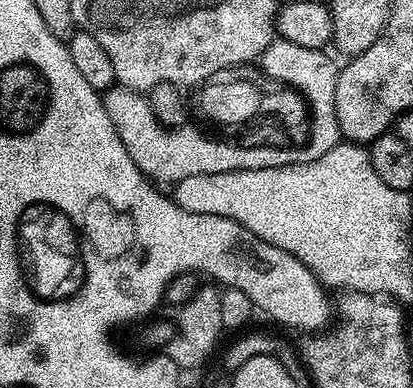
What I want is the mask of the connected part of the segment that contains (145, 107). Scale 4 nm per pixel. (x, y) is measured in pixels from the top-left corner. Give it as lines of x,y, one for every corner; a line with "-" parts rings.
273,39
270,47
266,47
266,51
262,51
258,58
259,68
263,69
267,77
290,86
308,101
316,141
312,141
312,149
305,153
299,153
297,149
275,149
272,145
231,145
228,141
221,141
209,135
203,128
192,129
191,124
179,127
163,125
156,118
152,104
143,92
128,89
119,83
103,94
106,115
110,115
110,123
114,123
118,139
122,139
126,151
130,151
130,159
134,159
134,163
144,172
145,177
156,183
175,183
182,179
190,179
190,175
222,175
230,171
254,171
283,165
300,165
304,161
313,161
326,155
326,151
333,149
341,140
334,105
338,65
335,65
328,55
319,49
298,47
298,43

